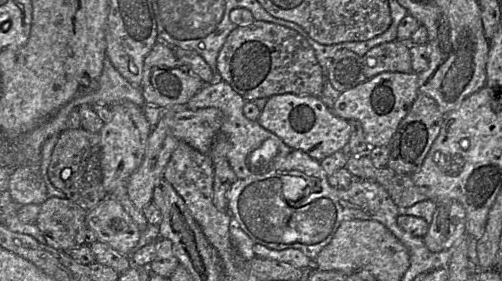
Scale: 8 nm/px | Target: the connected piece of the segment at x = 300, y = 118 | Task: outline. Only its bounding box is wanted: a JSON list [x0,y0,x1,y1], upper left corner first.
[257,95,350,162]

